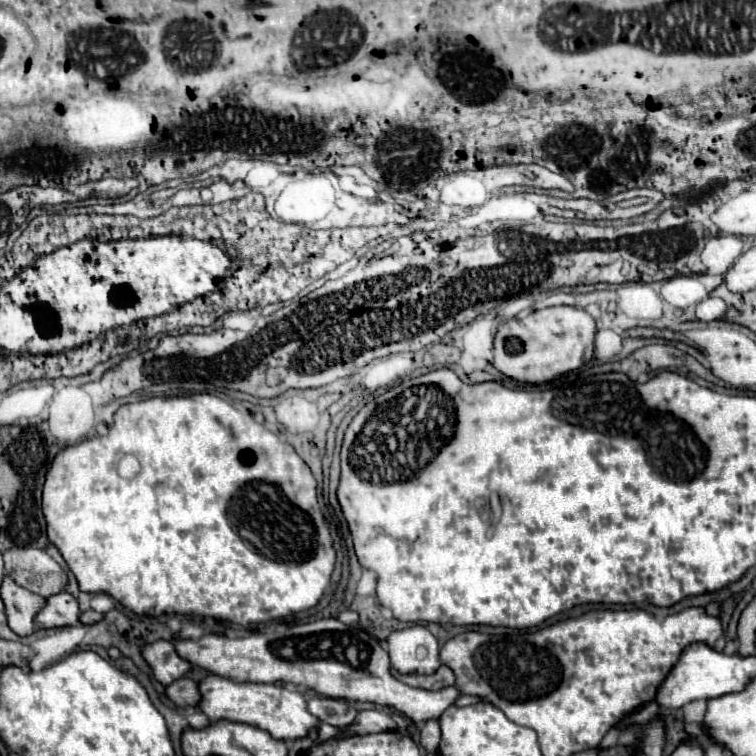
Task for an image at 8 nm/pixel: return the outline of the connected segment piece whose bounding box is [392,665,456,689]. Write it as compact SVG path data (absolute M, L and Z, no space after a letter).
M440 665L434 675L406 675L406 677L402 677L394 669L392 669L392 675L396 679L404 681L406 685L420 687L420 689L442 689L442 687L448 687L448 685L454 685L456 683L456 677L454 677L452 669L446 667L446 665Z

